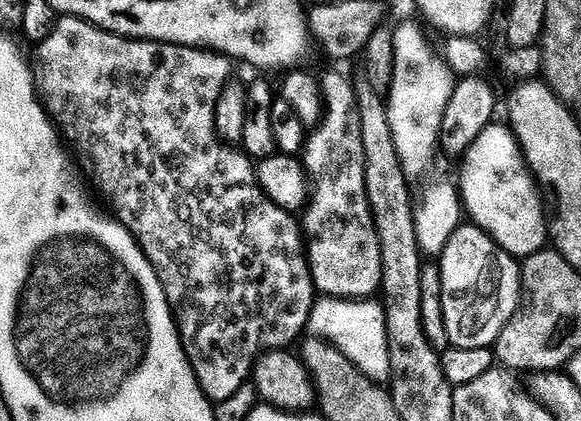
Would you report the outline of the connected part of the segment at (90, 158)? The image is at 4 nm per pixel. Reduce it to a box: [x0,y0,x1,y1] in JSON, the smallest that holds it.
[33,16,316,405]

